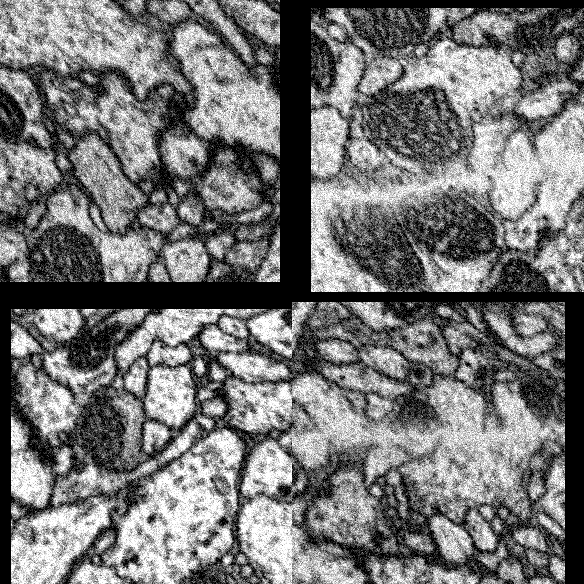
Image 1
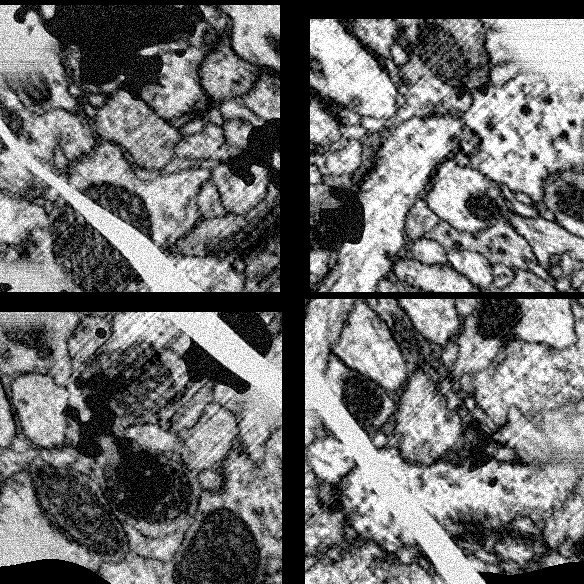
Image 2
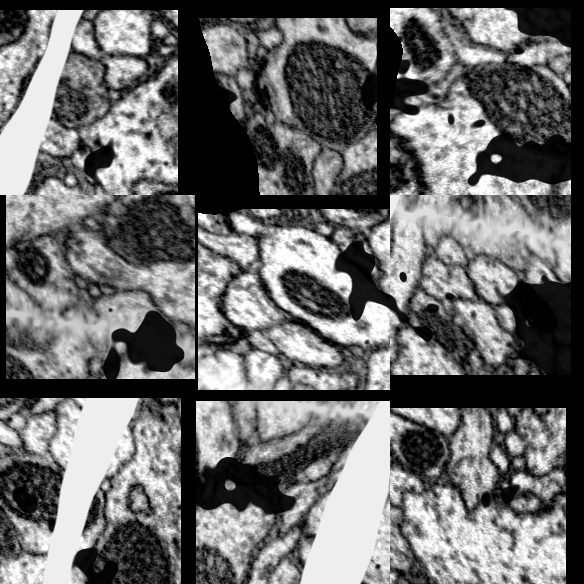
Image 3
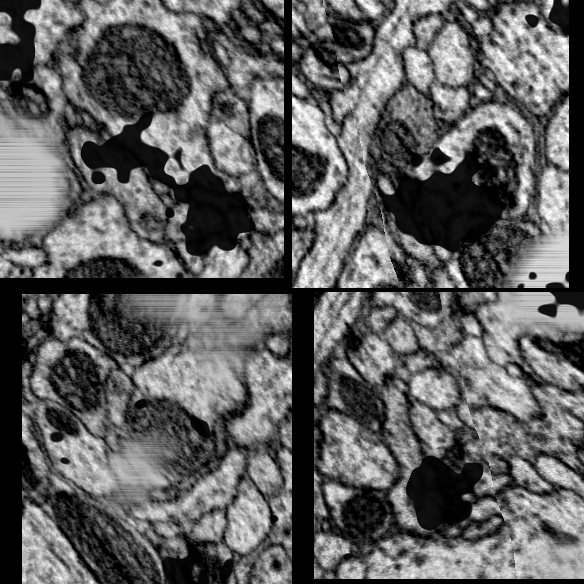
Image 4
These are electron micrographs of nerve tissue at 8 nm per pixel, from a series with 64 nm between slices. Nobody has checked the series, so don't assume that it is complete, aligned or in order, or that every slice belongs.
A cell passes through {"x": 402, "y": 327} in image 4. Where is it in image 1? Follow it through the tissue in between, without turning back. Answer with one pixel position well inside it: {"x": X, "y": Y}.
{"x": 335, "y": 352}

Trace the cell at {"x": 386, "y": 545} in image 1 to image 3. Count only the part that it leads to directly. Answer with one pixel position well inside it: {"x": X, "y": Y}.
{"x": 470, "y": 468}

